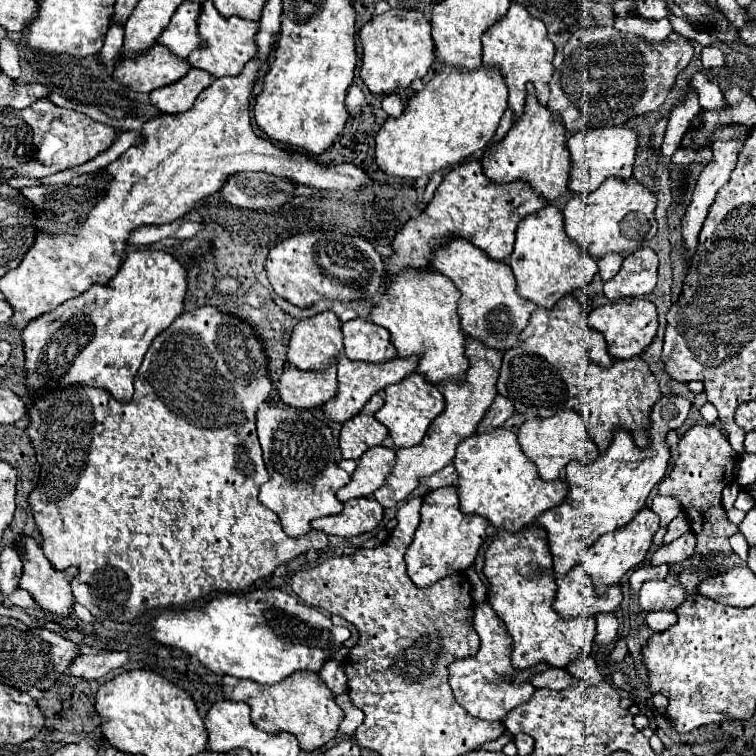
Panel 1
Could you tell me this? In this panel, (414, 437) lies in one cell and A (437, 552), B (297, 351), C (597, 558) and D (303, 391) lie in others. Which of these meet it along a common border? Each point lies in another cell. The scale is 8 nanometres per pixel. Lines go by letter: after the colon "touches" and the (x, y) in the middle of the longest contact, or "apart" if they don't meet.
A: apart
B: apart
C: apart
D: apart

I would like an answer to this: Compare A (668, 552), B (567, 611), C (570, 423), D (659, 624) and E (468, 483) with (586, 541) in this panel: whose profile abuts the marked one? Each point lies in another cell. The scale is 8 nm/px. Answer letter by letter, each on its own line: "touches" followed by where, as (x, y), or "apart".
A: apart
B: touches (569, 570)
C: touches (580, 462)
D: apart
E: touches (559, 504)

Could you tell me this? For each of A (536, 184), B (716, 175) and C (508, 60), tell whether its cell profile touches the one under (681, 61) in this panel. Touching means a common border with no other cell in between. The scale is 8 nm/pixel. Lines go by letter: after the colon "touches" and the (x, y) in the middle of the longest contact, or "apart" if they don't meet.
A: touches (559, 120)
B: apart
C: touches (551, 77)

